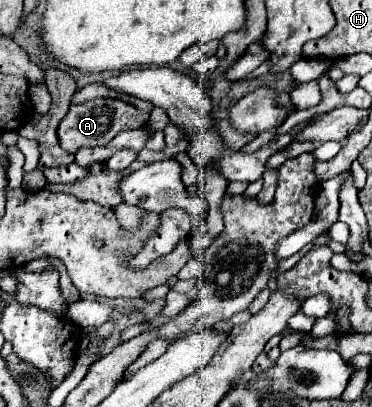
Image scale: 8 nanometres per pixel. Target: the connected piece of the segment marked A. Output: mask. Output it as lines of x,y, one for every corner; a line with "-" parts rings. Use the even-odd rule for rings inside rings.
91,99
91,101
85,101
81,105
69,107
69,113
59,123
57,135
59,135
61,147
67,153
75,155
81,147
107,145
117,133
127,131
127,129
141,129
147,125
147,121
149,121
149,113
145,113
129,103
123,103
119,99

